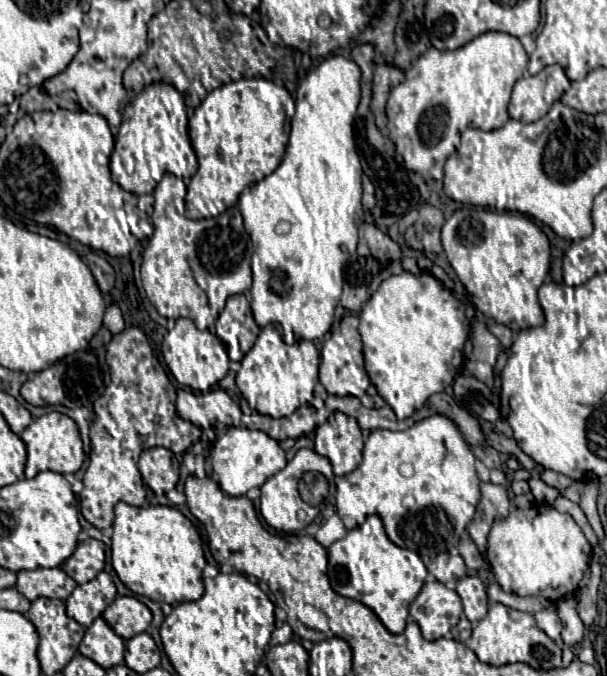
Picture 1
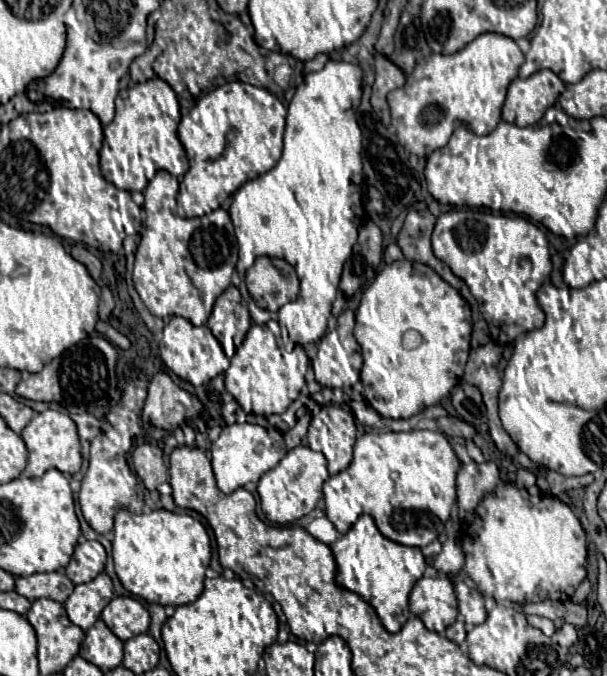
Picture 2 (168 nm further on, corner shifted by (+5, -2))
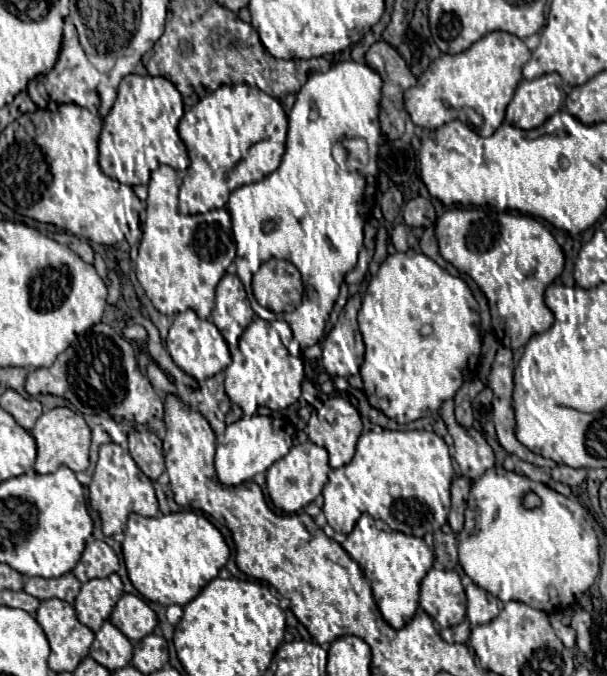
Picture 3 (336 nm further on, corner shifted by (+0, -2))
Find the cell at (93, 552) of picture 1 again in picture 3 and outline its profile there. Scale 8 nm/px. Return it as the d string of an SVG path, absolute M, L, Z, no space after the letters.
M89 542L77 566L73 568L75 578L79 582L87 582L91 578L107 578L109 574L119 570L119 558L111 546L105 544L105 552L97 546L97 542Z

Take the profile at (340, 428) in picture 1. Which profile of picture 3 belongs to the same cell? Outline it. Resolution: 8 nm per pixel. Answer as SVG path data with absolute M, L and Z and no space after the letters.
M333 396L323 402L319 410L313 410L307 423L307 435L311 433L311 440L315 440L319 446L327 448L329 452L329 464L331 468L341 468L347 462L351 462L355 454L355 444L361 434L361 416L359 412L351 406L350 401L345 396Z

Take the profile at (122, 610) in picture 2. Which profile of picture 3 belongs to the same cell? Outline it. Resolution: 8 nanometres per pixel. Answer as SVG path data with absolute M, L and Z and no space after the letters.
M123 594L121 600L115 604L115 610L109 616L111 624L117 626L129 640L137 642L143 636L151 634L157 626L157 616L149 608L145 600L133 594Z

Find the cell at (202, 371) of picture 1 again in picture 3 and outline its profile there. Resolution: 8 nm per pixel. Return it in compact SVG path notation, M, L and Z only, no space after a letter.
M185 310L173 320L173 324L169 328L169 336L165 342L167 342L167 350L173 358L173 362L185 374L193 376L199 382L223 372L231 364L231 354L229 354L227 342L223 340L223 336L215 328L215 324L209 320L201 320L193 310Z

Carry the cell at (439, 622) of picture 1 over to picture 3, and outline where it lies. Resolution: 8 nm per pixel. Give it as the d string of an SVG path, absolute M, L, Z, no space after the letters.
M431 568L421 582L419 606L441 624L441 628L451 628L465 620L464 586L459 574L454 570Z

